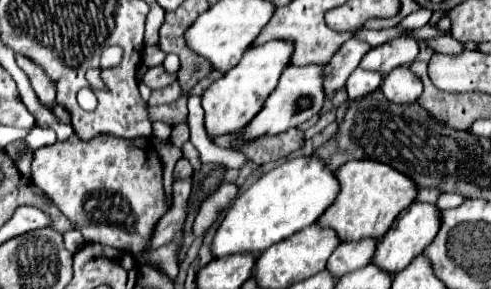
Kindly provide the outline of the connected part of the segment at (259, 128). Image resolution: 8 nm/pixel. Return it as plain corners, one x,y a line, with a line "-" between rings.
305,65
305,67
287,67
279,79
277,89
269,95
267,103
263,105
261,113
253,117
253,121
237,133
239,147
243,143
261,137
261,135
277,135
291,127
297,127
317,115
323,107
325,93
323,93
323,65

